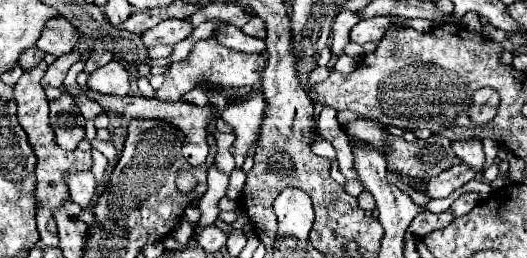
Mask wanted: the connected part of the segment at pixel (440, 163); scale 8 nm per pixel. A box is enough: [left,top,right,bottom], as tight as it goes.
[385,135,455,177]

